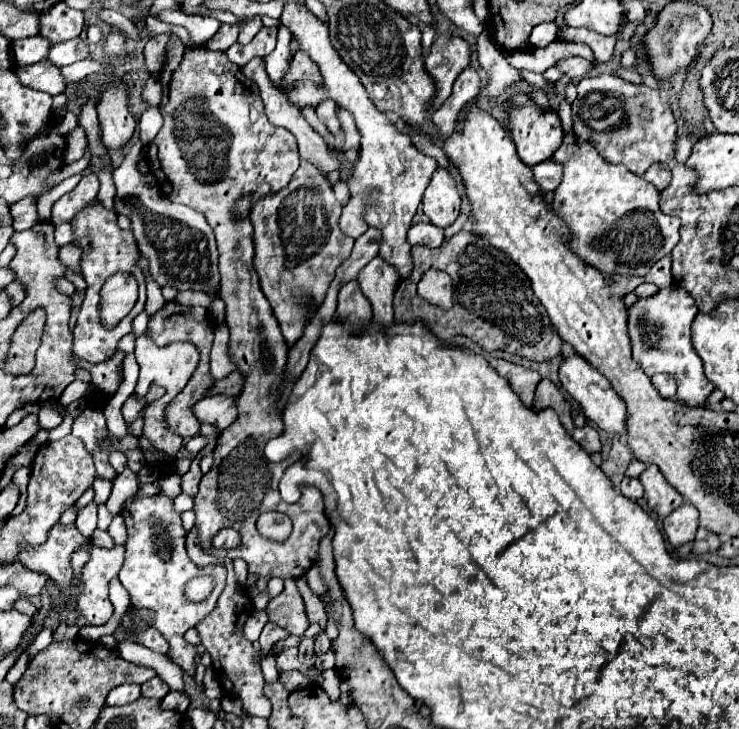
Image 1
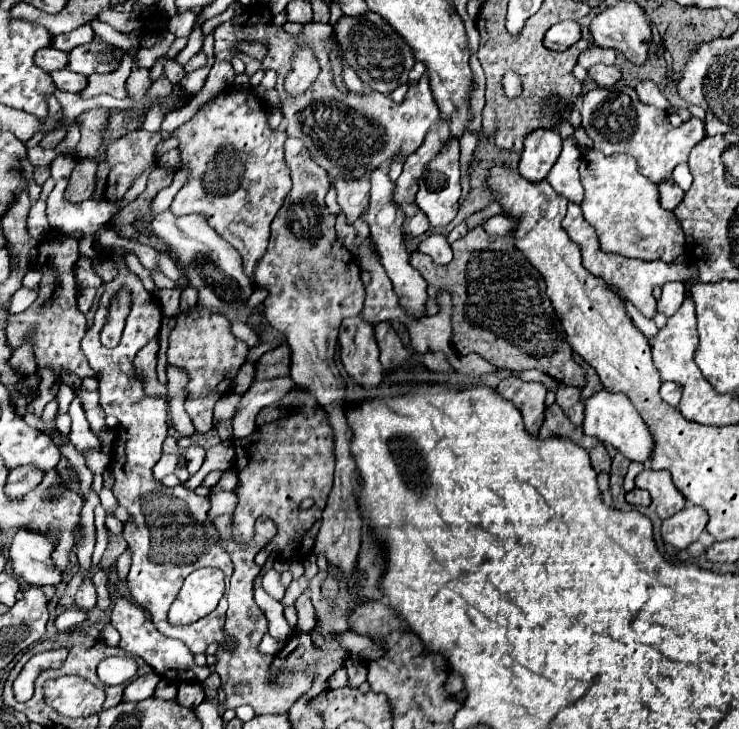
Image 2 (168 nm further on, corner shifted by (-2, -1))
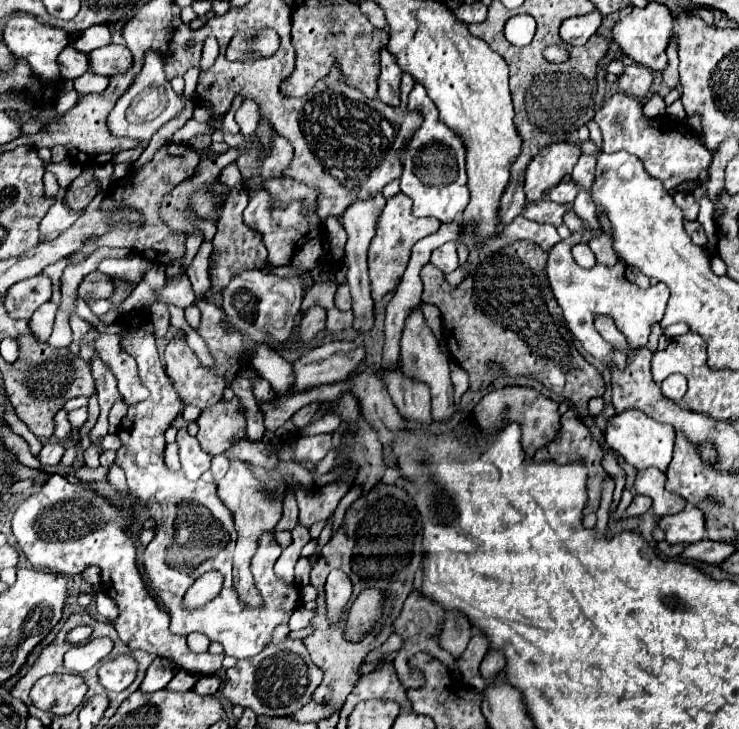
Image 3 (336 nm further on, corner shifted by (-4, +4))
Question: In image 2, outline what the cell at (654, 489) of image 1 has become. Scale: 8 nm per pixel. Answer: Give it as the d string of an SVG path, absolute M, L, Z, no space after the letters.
M645 469L635 477L635 487L651 493L655 511L661 519L667 519L685 507L685 497L675 489L667 471Z

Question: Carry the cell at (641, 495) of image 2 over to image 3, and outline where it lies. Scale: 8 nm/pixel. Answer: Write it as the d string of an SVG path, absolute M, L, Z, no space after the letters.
M635 496L633 498L633 502L629 504L629 508L627 508L627 514L629 516L641 516L641 514L645 514L649 508L651 508L651 504L653 504L653 500L649 500L647 496Z

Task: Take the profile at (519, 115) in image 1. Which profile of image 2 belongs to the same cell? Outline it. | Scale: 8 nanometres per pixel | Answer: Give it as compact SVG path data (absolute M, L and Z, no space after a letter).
M551 131L531 133L531 137L527 137L525 141L525 149L519 161L521 177L535 183L543 181L561 153L561 143L563 141L559 133L551 133Z

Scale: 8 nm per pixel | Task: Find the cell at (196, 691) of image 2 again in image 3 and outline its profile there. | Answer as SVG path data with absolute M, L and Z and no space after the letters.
M211 674L211 676L201 676L201 678L197 680L197 684L193 686L193 690L195 690L197 694L205 696L205 694L215 694L215 692L219 690L219 686L221 686L221 678L215 676L215 674Z

